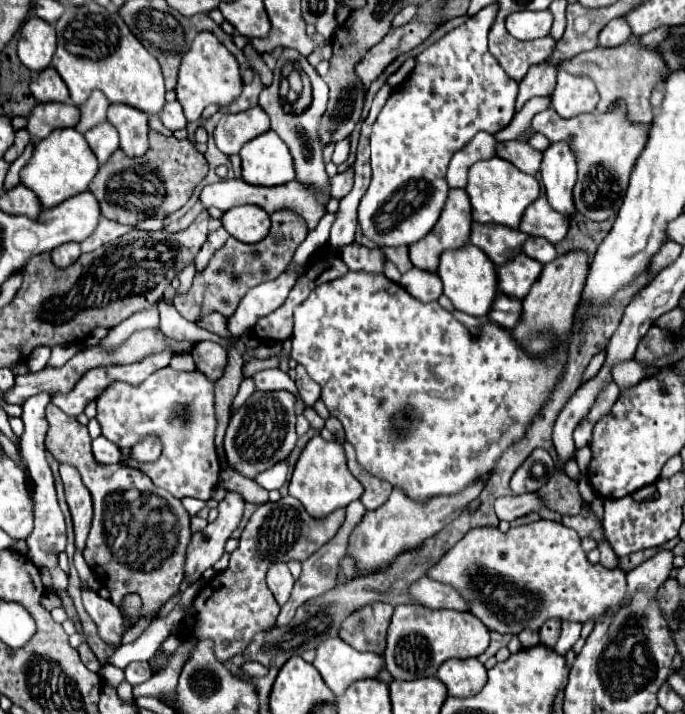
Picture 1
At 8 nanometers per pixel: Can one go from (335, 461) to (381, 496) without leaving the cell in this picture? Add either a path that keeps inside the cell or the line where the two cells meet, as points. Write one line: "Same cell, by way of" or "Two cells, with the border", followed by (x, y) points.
Two cells, with the border (348, 465), (349, 471), (360, 481), (360, 484), (362, 484), (363, 486), (363, 494), (361, 495), (360, 499)

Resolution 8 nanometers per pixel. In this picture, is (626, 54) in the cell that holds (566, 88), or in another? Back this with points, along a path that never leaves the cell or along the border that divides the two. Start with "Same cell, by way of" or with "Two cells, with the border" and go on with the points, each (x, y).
Two cells, with the border (557, 71), (569, 72), (574, 76), (590, 78), (596, 85), (600, 95), (597, 111)

